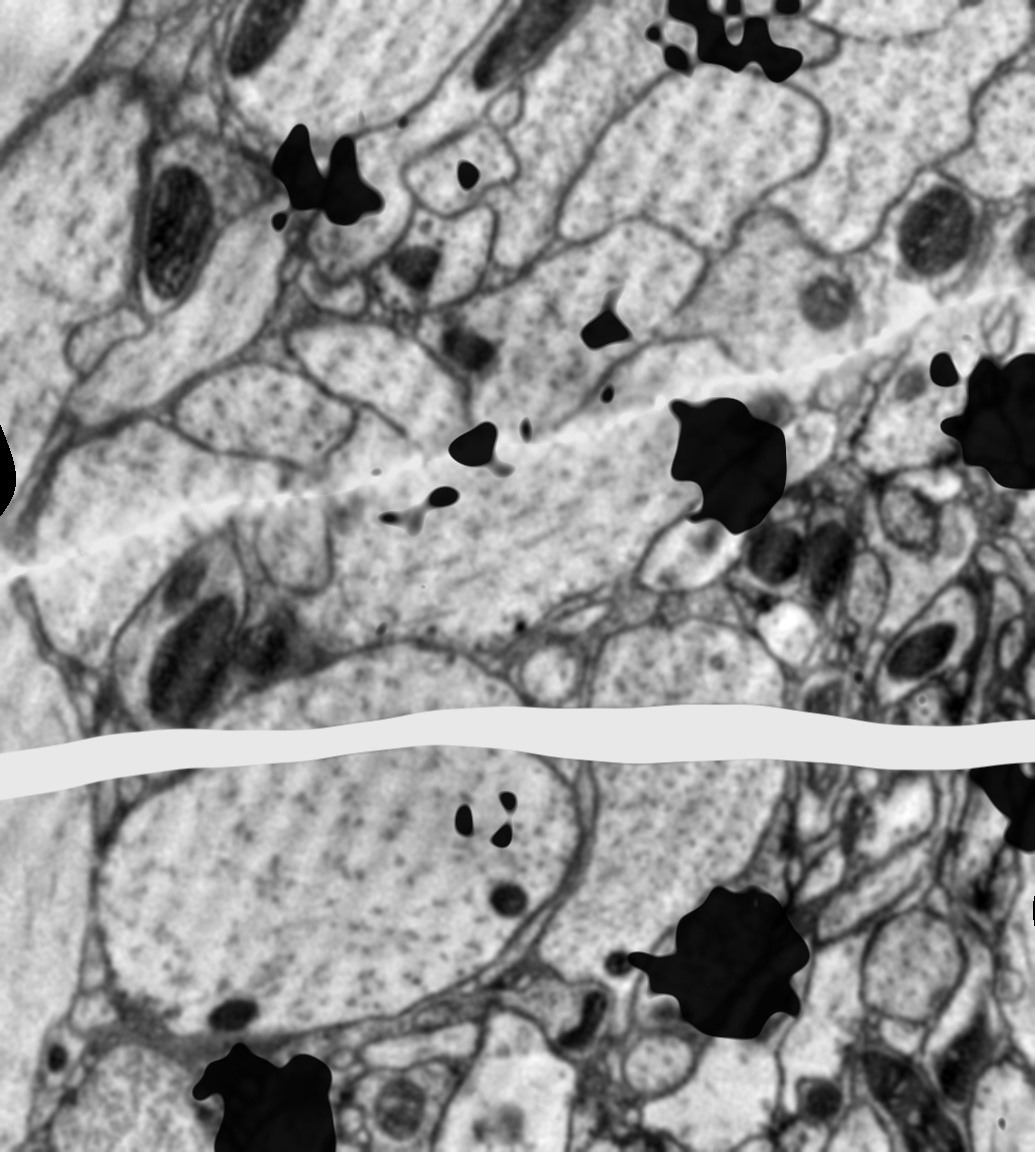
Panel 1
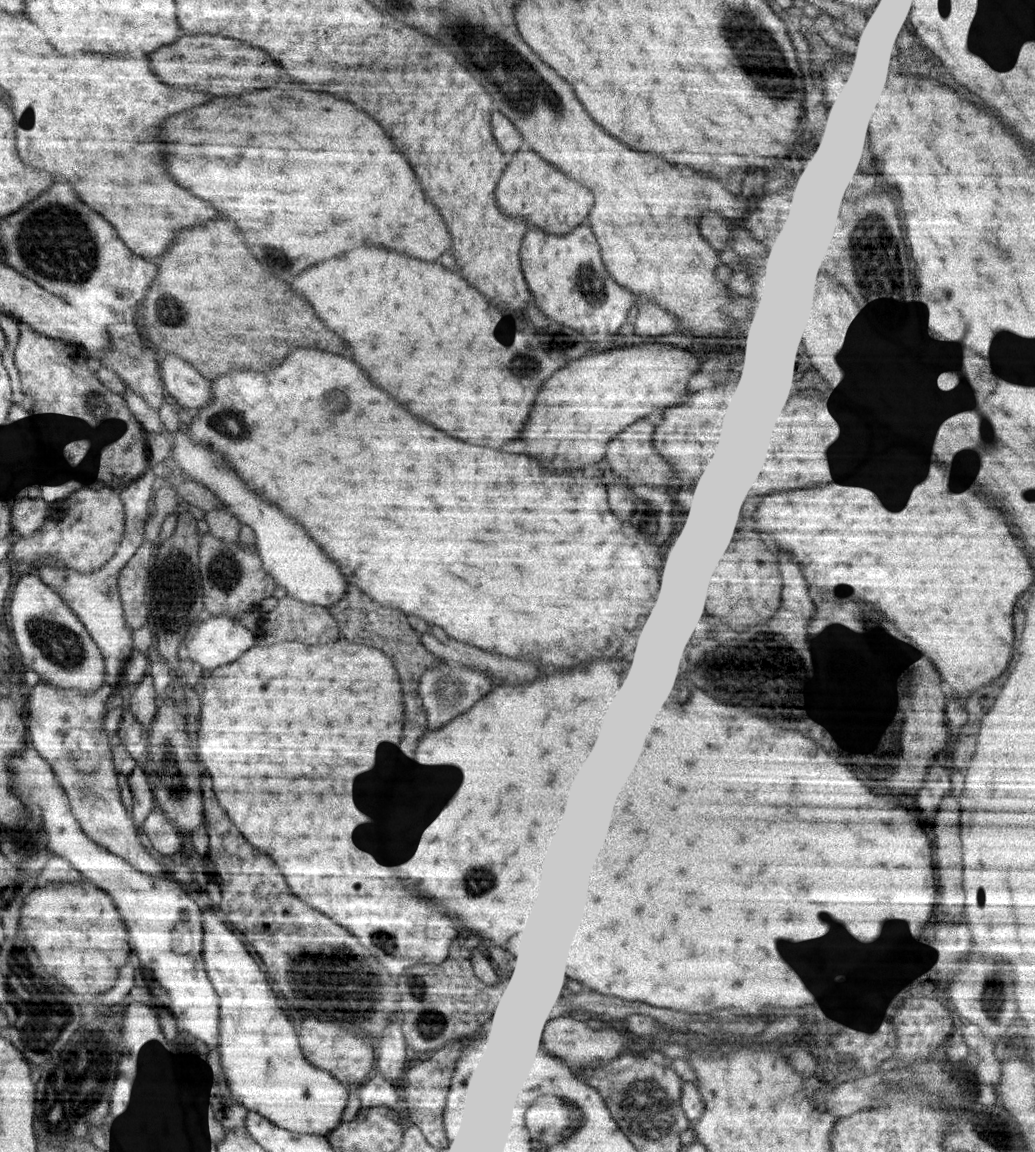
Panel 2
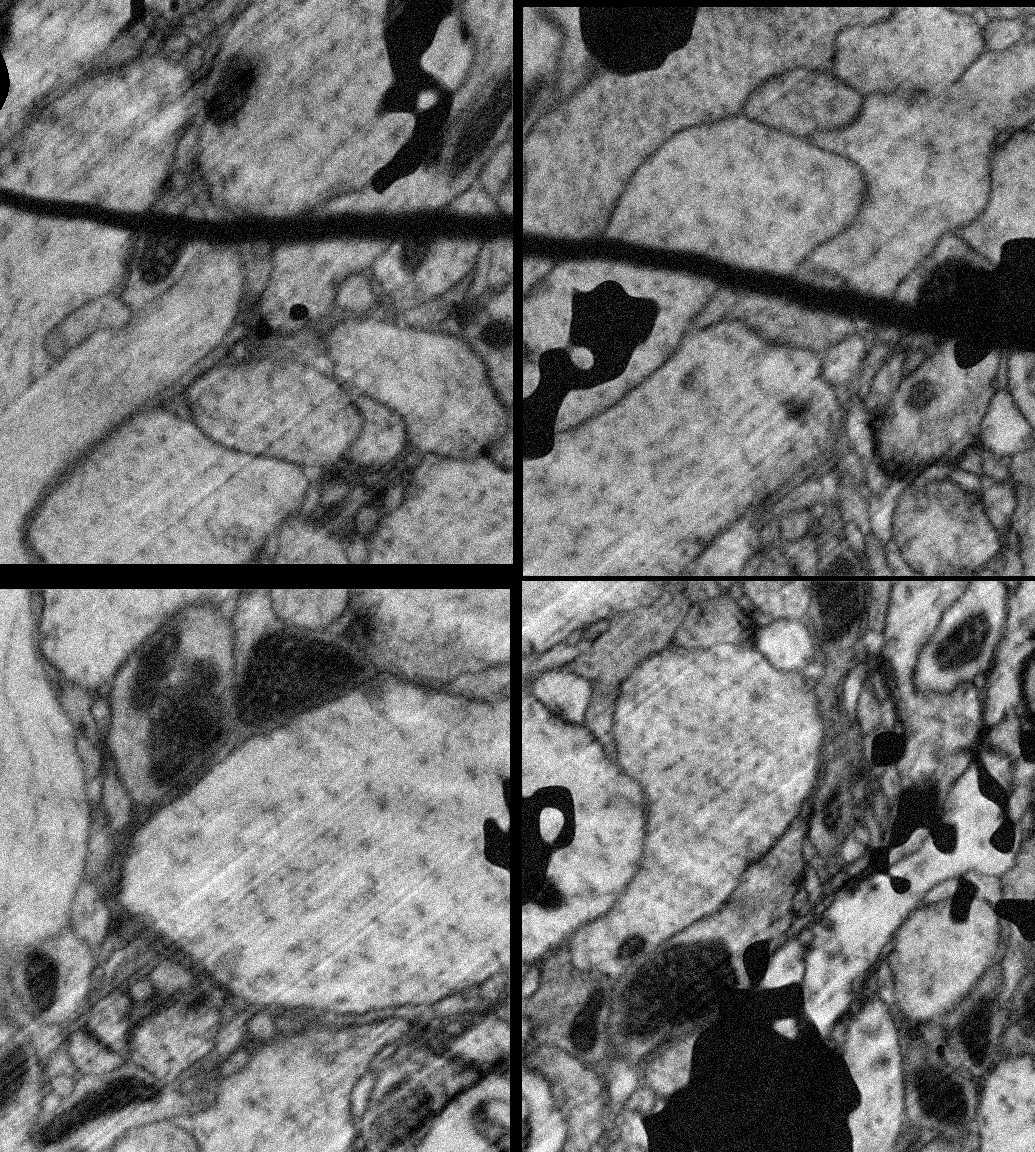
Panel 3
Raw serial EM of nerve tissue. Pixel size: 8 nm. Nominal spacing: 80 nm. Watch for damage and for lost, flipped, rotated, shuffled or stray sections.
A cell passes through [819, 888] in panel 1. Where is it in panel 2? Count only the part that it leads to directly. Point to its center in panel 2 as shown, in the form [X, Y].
[166, 839]

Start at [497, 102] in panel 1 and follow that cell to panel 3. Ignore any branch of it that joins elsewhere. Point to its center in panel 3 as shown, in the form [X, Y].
[493, 175]

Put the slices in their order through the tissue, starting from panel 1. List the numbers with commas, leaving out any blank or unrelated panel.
1, 2, 3

